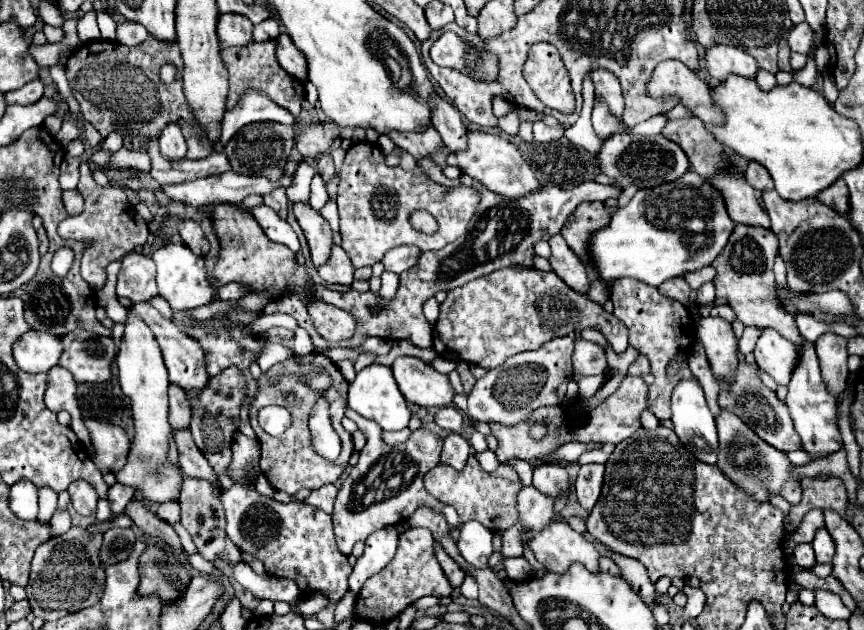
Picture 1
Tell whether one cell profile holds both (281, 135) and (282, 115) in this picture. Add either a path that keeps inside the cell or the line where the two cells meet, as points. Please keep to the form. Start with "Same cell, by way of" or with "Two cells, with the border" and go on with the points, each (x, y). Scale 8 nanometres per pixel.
Two cells, with the border (223, 151), (224, 146), (232, 139), (232, 136), (240, 128), (248, 124), (270, 121), (285, 125), (295, 125)

